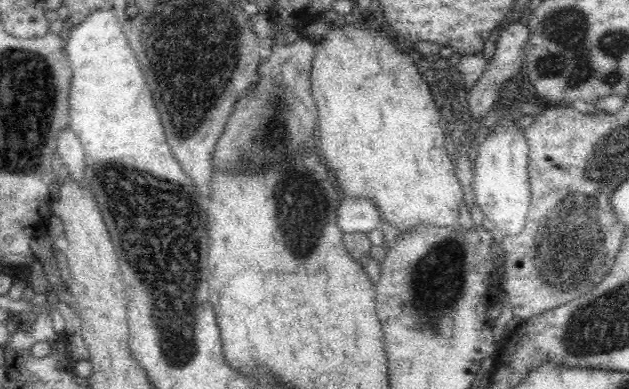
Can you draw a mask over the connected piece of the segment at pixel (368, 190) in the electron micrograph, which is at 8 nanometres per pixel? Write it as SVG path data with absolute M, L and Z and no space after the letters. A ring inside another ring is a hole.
M349 17L341 23L336 23L336 28L327 33L322 40L315 44L315 55L312 59L311 83L313 83L313 97L319 109L319 137L321 137L321 151L323 159L327 161L327 167L333 171L333 178L339 183L341 194L349 198L369 198L379 208L381 223L393 224L399 233L412 232L415 228L422 226L441 226L454 228L460 216L459 205L464 201L464 191L459 183L456 171L451 159L445 152L445 129L439 121L439 111L435 101L429 92L429 85L425 80L426 74L418 69L415 60L407 55L407 51L401 52L397 47L385 39L383 33L375 29L366 29L362 17Z

